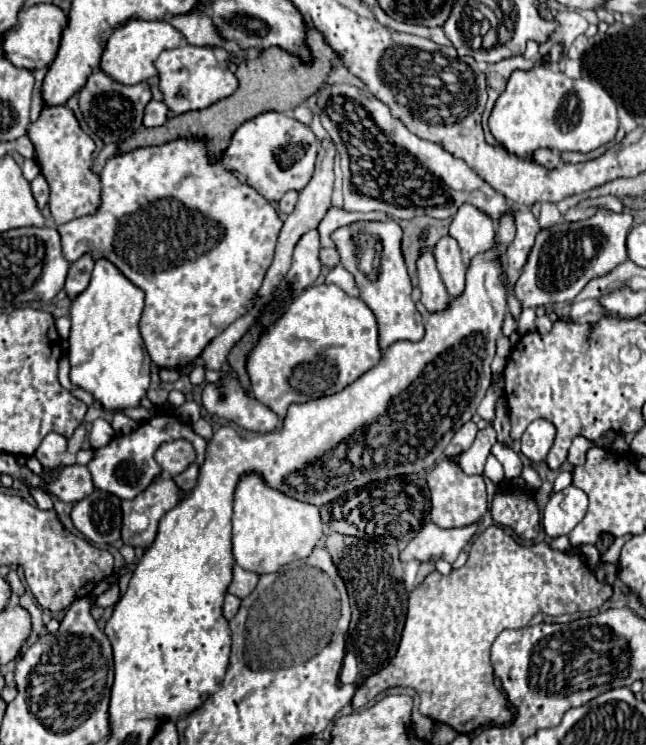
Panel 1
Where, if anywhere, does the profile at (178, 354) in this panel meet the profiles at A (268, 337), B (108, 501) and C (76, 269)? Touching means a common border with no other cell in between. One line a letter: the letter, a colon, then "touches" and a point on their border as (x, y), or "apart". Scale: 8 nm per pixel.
A: apart
B: apart
C: touches (82, 257)

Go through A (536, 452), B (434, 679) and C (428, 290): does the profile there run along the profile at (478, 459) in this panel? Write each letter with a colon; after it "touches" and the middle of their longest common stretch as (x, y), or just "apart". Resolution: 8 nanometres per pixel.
A: apart
B: apart
C: apart

